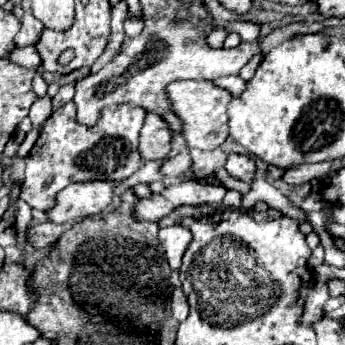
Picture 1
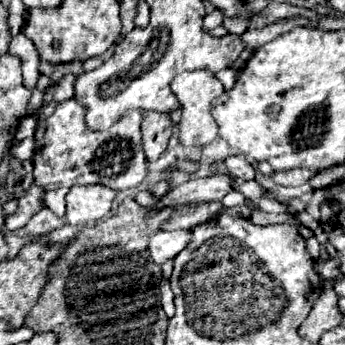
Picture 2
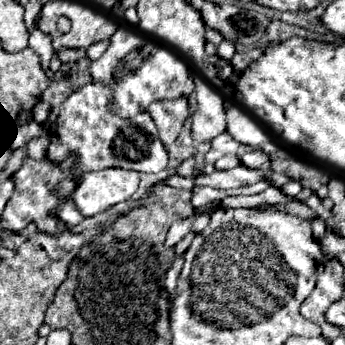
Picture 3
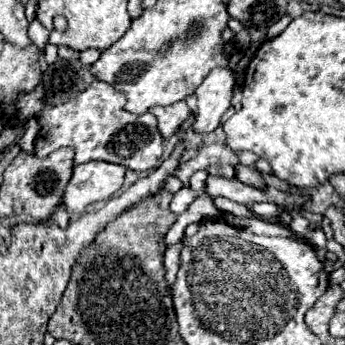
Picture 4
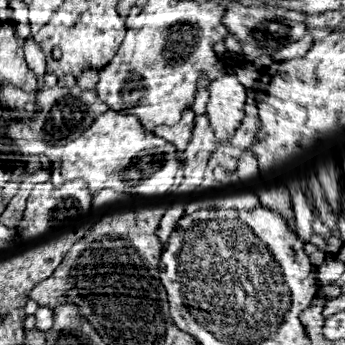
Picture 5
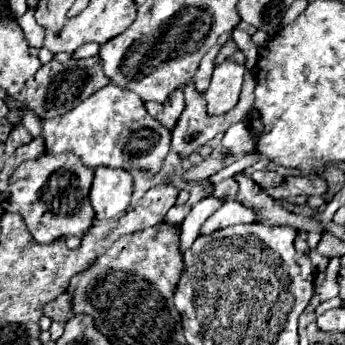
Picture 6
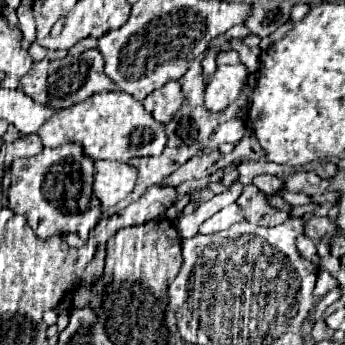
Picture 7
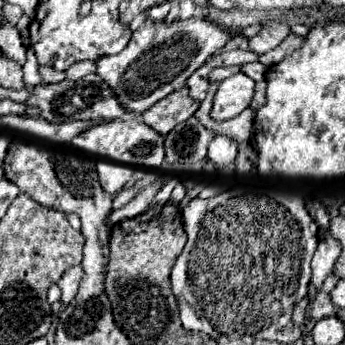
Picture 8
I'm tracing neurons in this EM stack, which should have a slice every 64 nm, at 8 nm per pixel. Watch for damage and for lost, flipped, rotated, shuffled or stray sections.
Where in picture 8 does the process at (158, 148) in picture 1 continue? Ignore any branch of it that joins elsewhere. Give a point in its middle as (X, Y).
(177, 108)

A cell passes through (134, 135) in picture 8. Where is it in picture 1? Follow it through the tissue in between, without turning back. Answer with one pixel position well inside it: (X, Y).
(65, 152)

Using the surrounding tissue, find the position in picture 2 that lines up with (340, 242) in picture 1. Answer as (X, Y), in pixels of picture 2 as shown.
(344, 247)

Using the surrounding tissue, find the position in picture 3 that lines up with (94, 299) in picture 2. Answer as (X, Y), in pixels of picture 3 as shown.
(97, 300)

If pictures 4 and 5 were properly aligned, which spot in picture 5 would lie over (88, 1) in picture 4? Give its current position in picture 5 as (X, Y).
(82, 24)

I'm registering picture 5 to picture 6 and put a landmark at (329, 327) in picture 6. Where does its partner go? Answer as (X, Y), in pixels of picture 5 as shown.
(334, 331)

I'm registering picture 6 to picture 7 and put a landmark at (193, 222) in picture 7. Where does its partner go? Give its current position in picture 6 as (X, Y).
(193, 221)

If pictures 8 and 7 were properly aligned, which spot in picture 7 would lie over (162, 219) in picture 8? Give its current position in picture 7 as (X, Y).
(161, 236)

